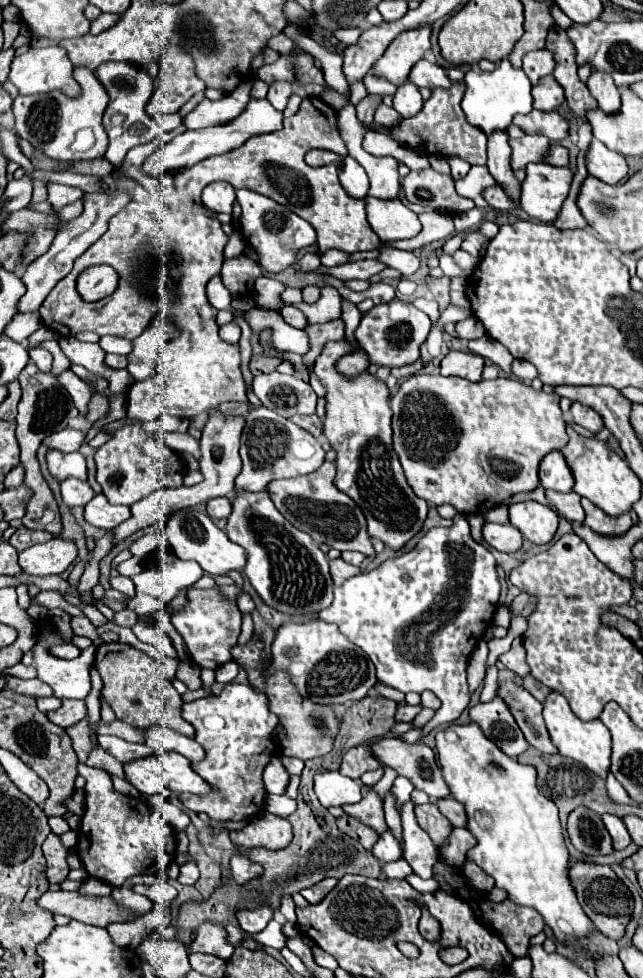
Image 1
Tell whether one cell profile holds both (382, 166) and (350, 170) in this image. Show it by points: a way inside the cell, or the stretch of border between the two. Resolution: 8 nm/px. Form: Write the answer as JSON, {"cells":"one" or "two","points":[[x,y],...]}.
{"cells":"two","points":[[348,156],[354,157],[366,171],[367,177],[370,181],[370,187],[367,196]]}

